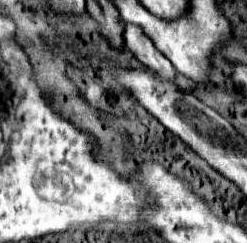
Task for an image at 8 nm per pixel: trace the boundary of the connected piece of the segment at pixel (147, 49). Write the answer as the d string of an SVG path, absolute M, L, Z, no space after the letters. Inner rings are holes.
M124 22L124 34L122 36L124 36L126 48L130 48L134 52L134 56L144 66L148 66L150 70L160 74L160 78L168 78L168 82L174 82L174 74L176 74L174 66L168 62L168 58L164 54L160 54L160 50L144 34L144 30L140 26Z

